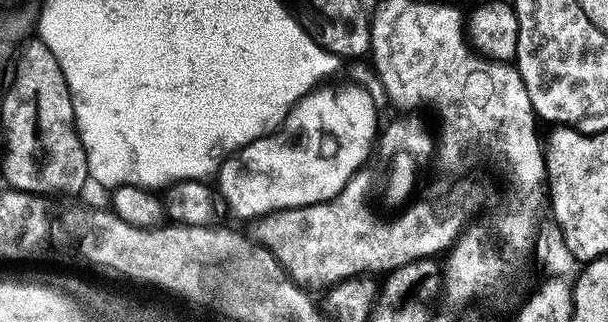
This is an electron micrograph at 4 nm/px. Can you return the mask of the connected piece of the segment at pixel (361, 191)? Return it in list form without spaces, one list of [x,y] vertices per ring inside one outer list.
[[[362,168],[335,199],[268,213],[256,223],[254,235],[270,249],[288,278],[302,288],[324,289],[347,277],[382,273],[385,264],[381,264],[380,223],[383,218],[365,204],[370,186],[368,169]]]

